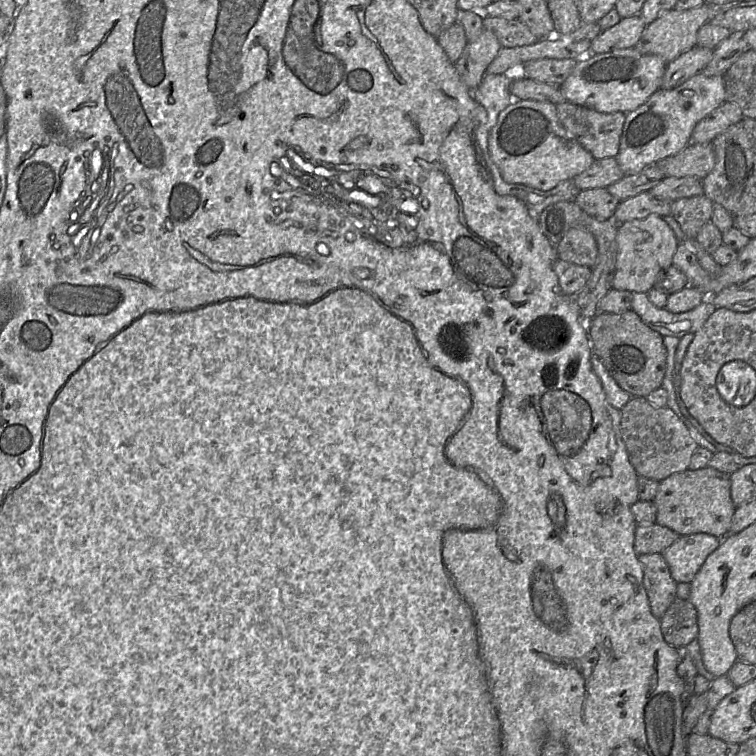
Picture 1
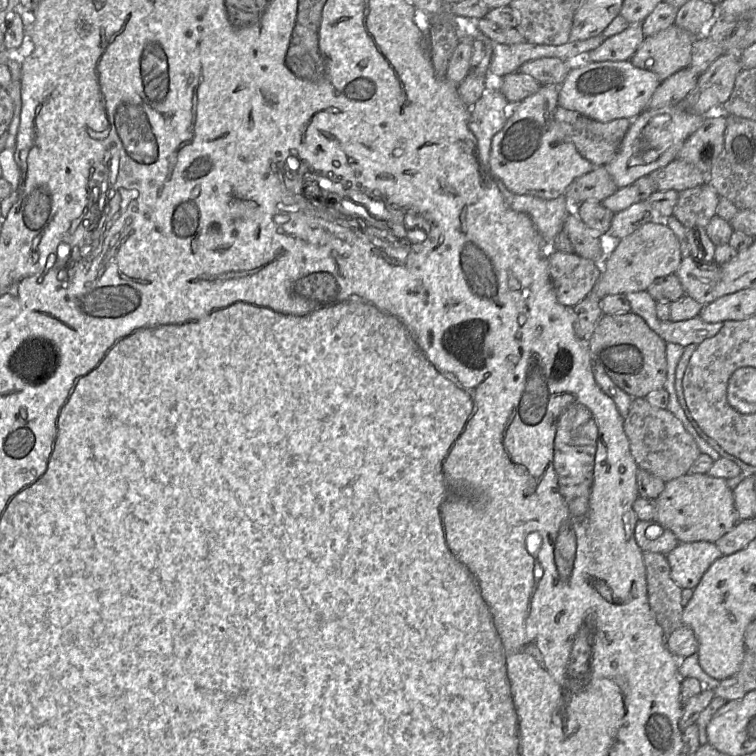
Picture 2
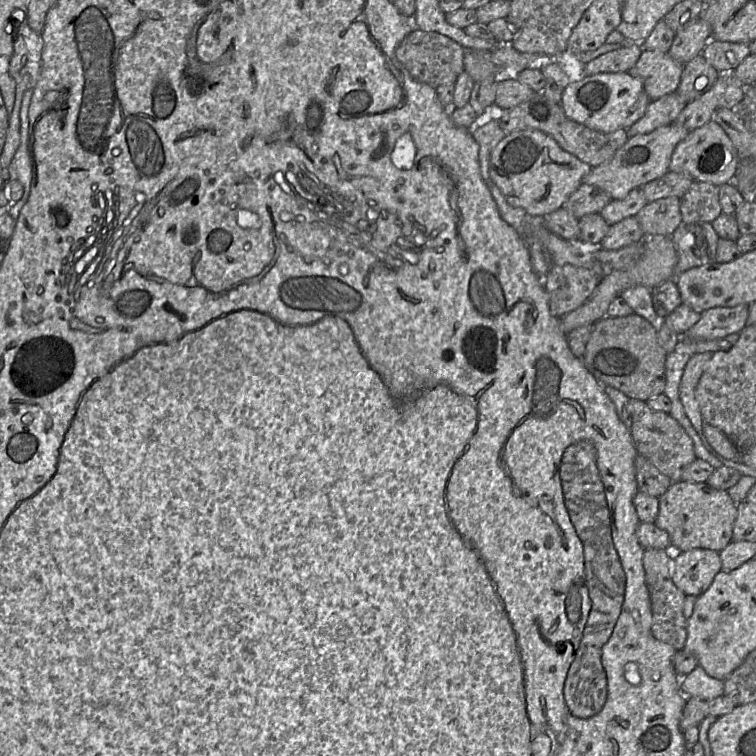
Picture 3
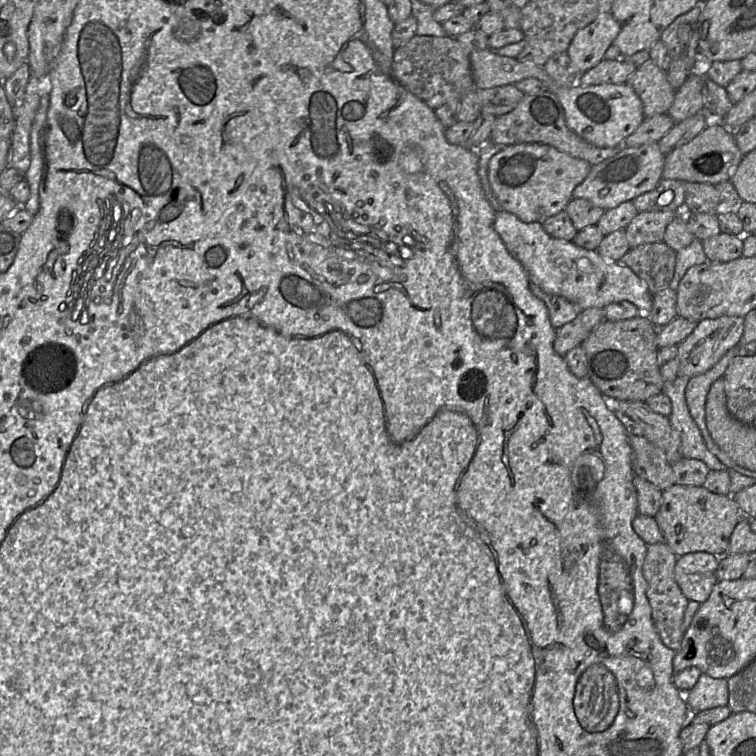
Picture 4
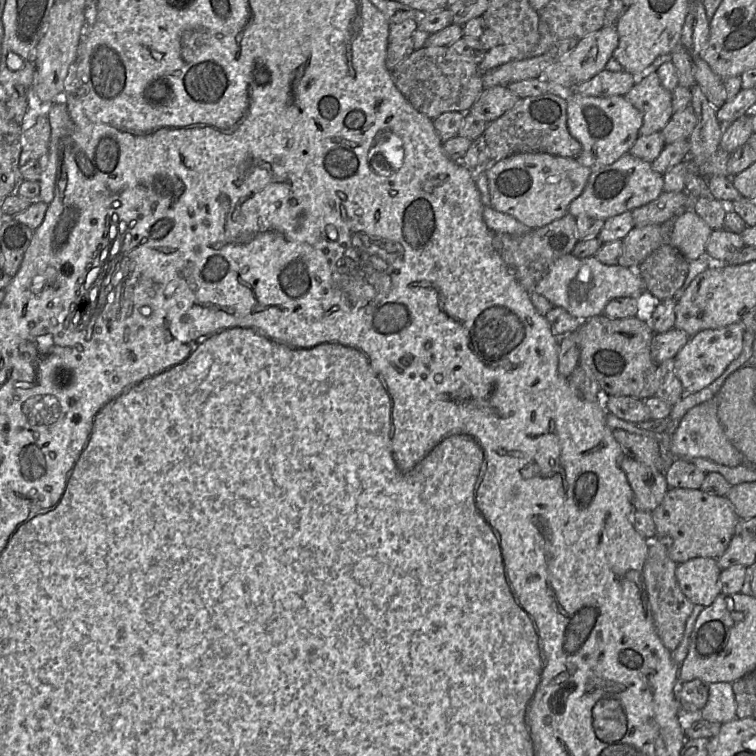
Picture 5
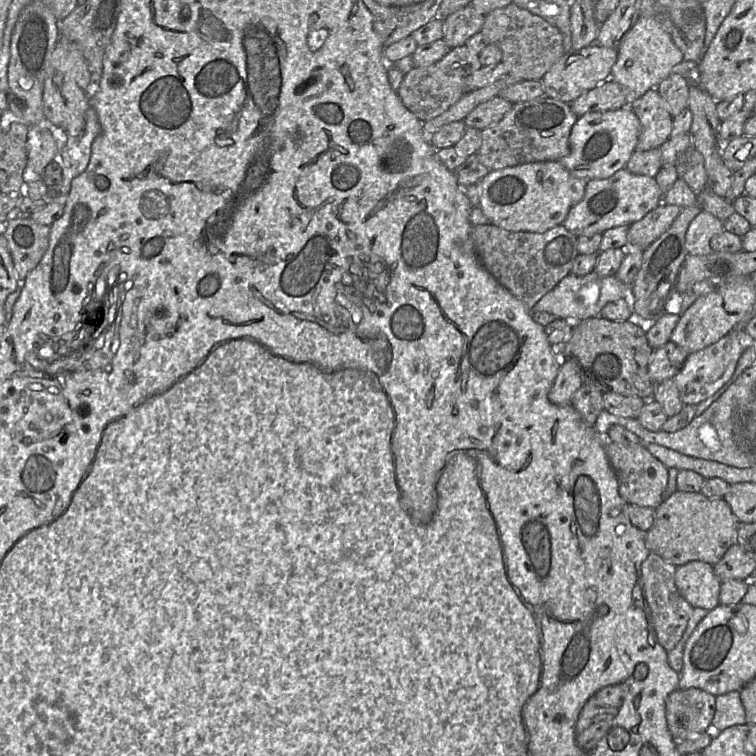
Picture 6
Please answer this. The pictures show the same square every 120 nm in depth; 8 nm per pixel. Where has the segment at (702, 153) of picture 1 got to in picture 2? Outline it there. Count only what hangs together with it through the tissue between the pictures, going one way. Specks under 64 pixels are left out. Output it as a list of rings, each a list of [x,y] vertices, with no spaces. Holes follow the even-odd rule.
[[[674,159],[663,168],[659,168],[647,175],[656,191],[693,189],[708,183],[708,176],[694,165],[681,159]]]

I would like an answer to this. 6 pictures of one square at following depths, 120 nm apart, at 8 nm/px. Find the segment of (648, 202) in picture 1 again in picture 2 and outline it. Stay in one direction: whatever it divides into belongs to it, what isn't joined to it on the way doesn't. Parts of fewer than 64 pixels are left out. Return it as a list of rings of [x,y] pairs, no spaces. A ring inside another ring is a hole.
[[[644,200],[615,213],[607,233],[611,237],[620,240],[648,222],[659,221],[657,213],[652,209],[647,200]]]

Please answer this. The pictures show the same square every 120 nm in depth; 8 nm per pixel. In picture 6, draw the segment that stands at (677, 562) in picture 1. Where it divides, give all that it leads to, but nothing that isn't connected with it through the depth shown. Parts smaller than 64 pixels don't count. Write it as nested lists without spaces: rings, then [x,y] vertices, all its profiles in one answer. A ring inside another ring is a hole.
[[[691,561],[676,569],[676,586],[693,608],[710,611],[720,604],[722,582],[716,576],[713,566],[702,561]]]

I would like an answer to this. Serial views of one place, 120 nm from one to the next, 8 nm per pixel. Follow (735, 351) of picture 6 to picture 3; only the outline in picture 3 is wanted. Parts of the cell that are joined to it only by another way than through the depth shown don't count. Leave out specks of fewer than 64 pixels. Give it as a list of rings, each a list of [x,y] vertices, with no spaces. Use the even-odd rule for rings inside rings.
[[[749,305],[715,307],[704,311],[699,321],[685,334],[696,340],[722,339],[738,334],[747,324]]]

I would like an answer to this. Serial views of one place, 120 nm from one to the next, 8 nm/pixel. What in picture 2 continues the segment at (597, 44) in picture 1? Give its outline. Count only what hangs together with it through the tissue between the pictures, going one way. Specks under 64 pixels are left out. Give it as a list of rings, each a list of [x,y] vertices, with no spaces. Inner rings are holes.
[[[630,24],[621,33],[606,38],[597,49],[589,53],[589,59],[591,62],[630,60],[645,38],[642,24]]]

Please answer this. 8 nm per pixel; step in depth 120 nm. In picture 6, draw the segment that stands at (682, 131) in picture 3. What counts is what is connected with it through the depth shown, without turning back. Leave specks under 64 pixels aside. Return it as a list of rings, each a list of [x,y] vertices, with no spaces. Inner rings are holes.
[[[619,169],[605,179],[592,179],[586,184],[584,197],[575,204],[562,225],[576,237],[590,236],[621,225],[631,225],[642,219],[663,201],[663,194],[655,178]]]

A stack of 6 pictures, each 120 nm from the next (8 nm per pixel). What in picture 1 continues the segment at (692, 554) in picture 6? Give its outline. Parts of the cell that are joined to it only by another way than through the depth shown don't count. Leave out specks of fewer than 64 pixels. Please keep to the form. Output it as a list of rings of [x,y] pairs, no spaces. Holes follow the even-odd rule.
[[[710,466],[698,470],[687,469],[662,480],[653,502],[657,509],[656,523],[679,536],[706,533],[724,538],[728,535],[735,510],[730,476]]]

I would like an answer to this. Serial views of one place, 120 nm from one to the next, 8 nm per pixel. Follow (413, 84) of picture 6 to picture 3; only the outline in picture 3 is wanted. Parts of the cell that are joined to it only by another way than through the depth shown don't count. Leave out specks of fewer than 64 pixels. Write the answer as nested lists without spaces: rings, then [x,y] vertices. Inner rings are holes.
[[[412,29],[396,47],[395,57],[413,79],[434,89],[448,82],[455,83],[464,71],[464,47],[435,31]]]

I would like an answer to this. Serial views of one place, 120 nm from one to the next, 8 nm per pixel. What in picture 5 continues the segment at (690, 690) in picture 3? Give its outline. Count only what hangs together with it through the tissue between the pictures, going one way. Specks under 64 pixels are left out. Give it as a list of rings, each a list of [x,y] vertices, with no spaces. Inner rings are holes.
[[[730,682],[708,684],[708,699],[700,710],[700,716],[706,721],[727,723],[737,718],[736,700]]]

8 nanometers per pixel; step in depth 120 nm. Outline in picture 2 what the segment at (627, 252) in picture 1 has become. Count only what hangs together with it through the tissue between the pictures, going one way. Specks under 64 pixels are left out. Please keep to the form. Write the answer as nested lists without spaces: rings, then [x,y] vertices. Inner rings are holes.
[[[648,222],[620,239],[601,263],[602,273],[590,293],[600,299],[607,295],[646,291],[657,279],[676,273],[682,260],[675,234],[662,222]]]

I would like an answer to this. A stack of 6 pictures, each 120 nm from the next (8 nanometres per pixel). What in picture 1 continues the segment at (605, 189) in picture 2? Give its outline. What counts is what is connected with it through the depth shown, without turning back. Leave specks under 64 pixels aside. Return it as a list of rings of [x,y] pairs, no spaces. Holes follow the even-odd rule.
[[[615,157],[594,160],[591,166],[572,179],[579,190],[607,188],[624,177]]]

